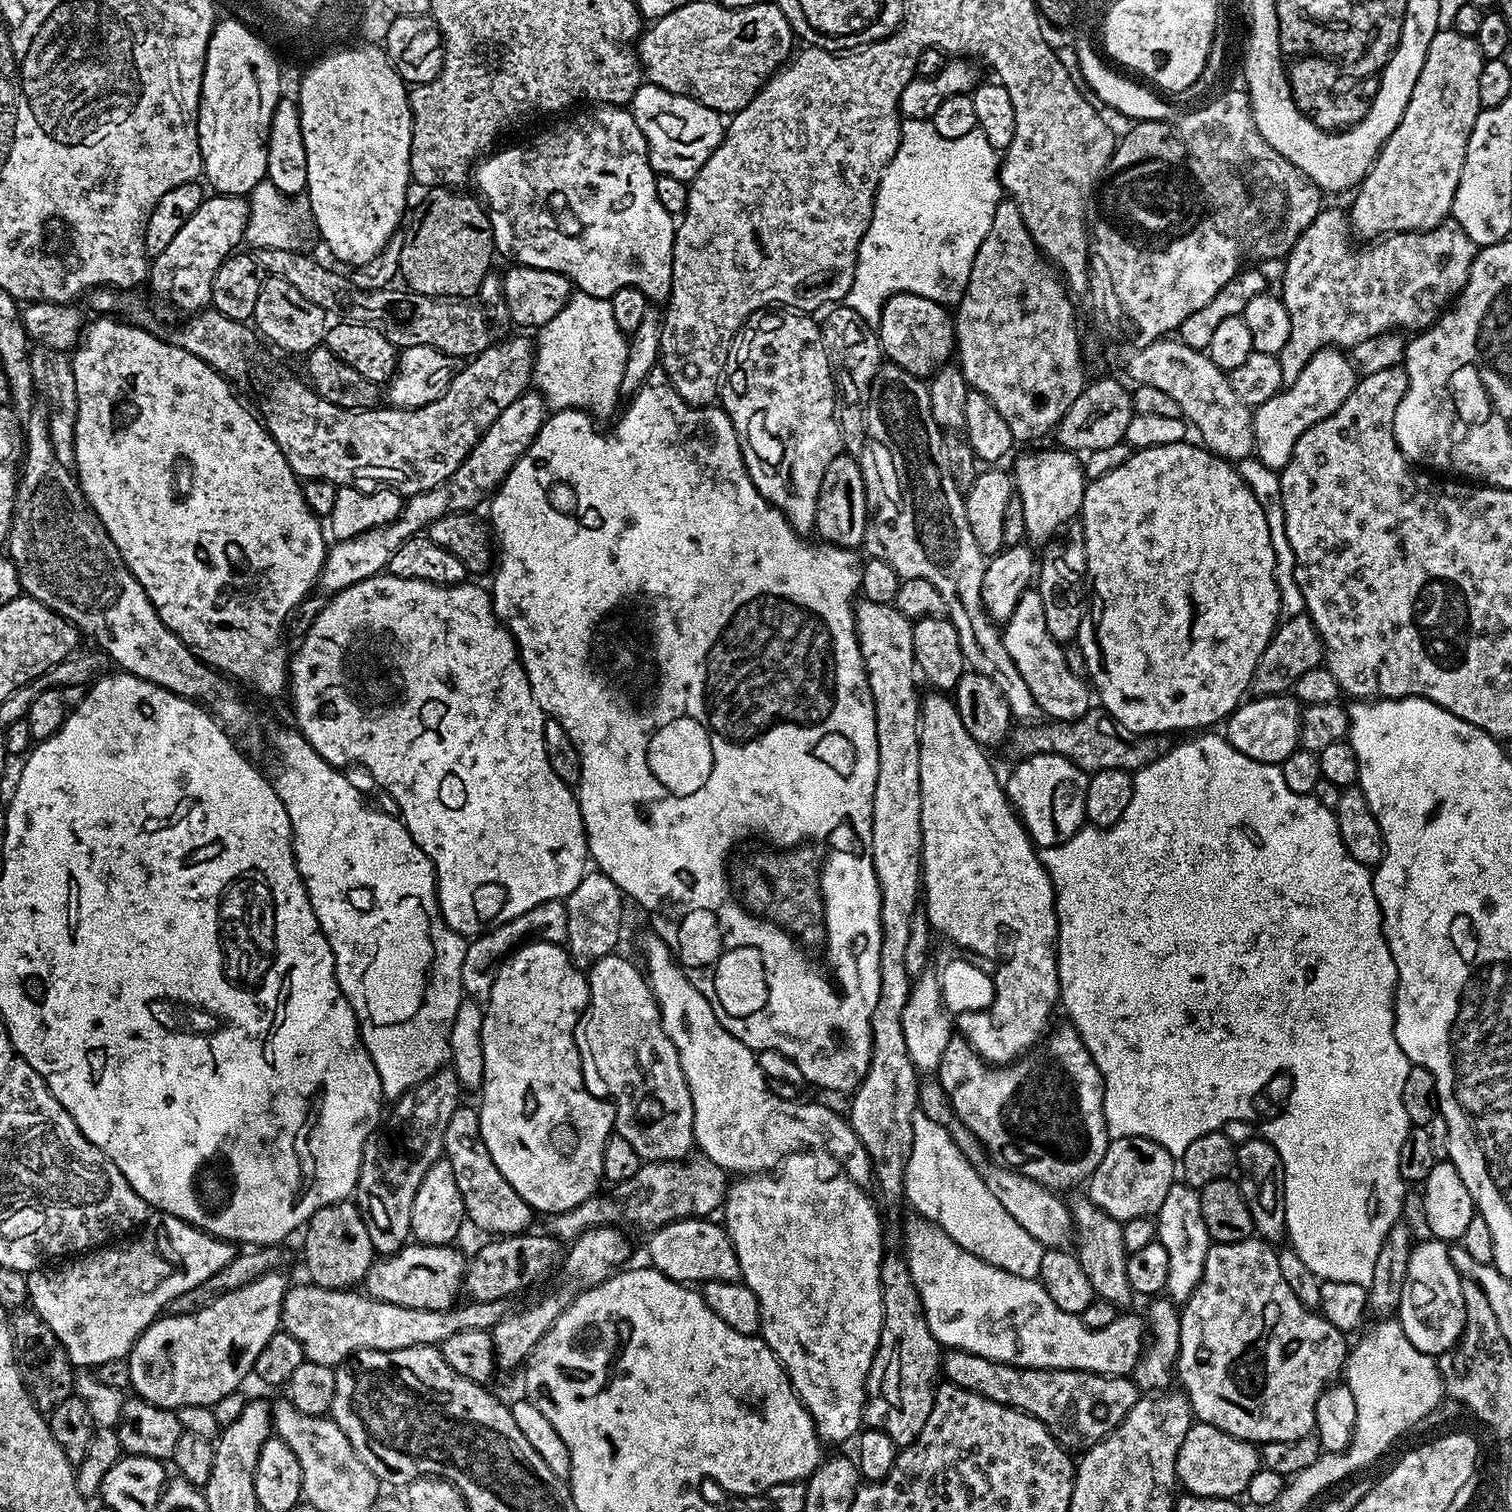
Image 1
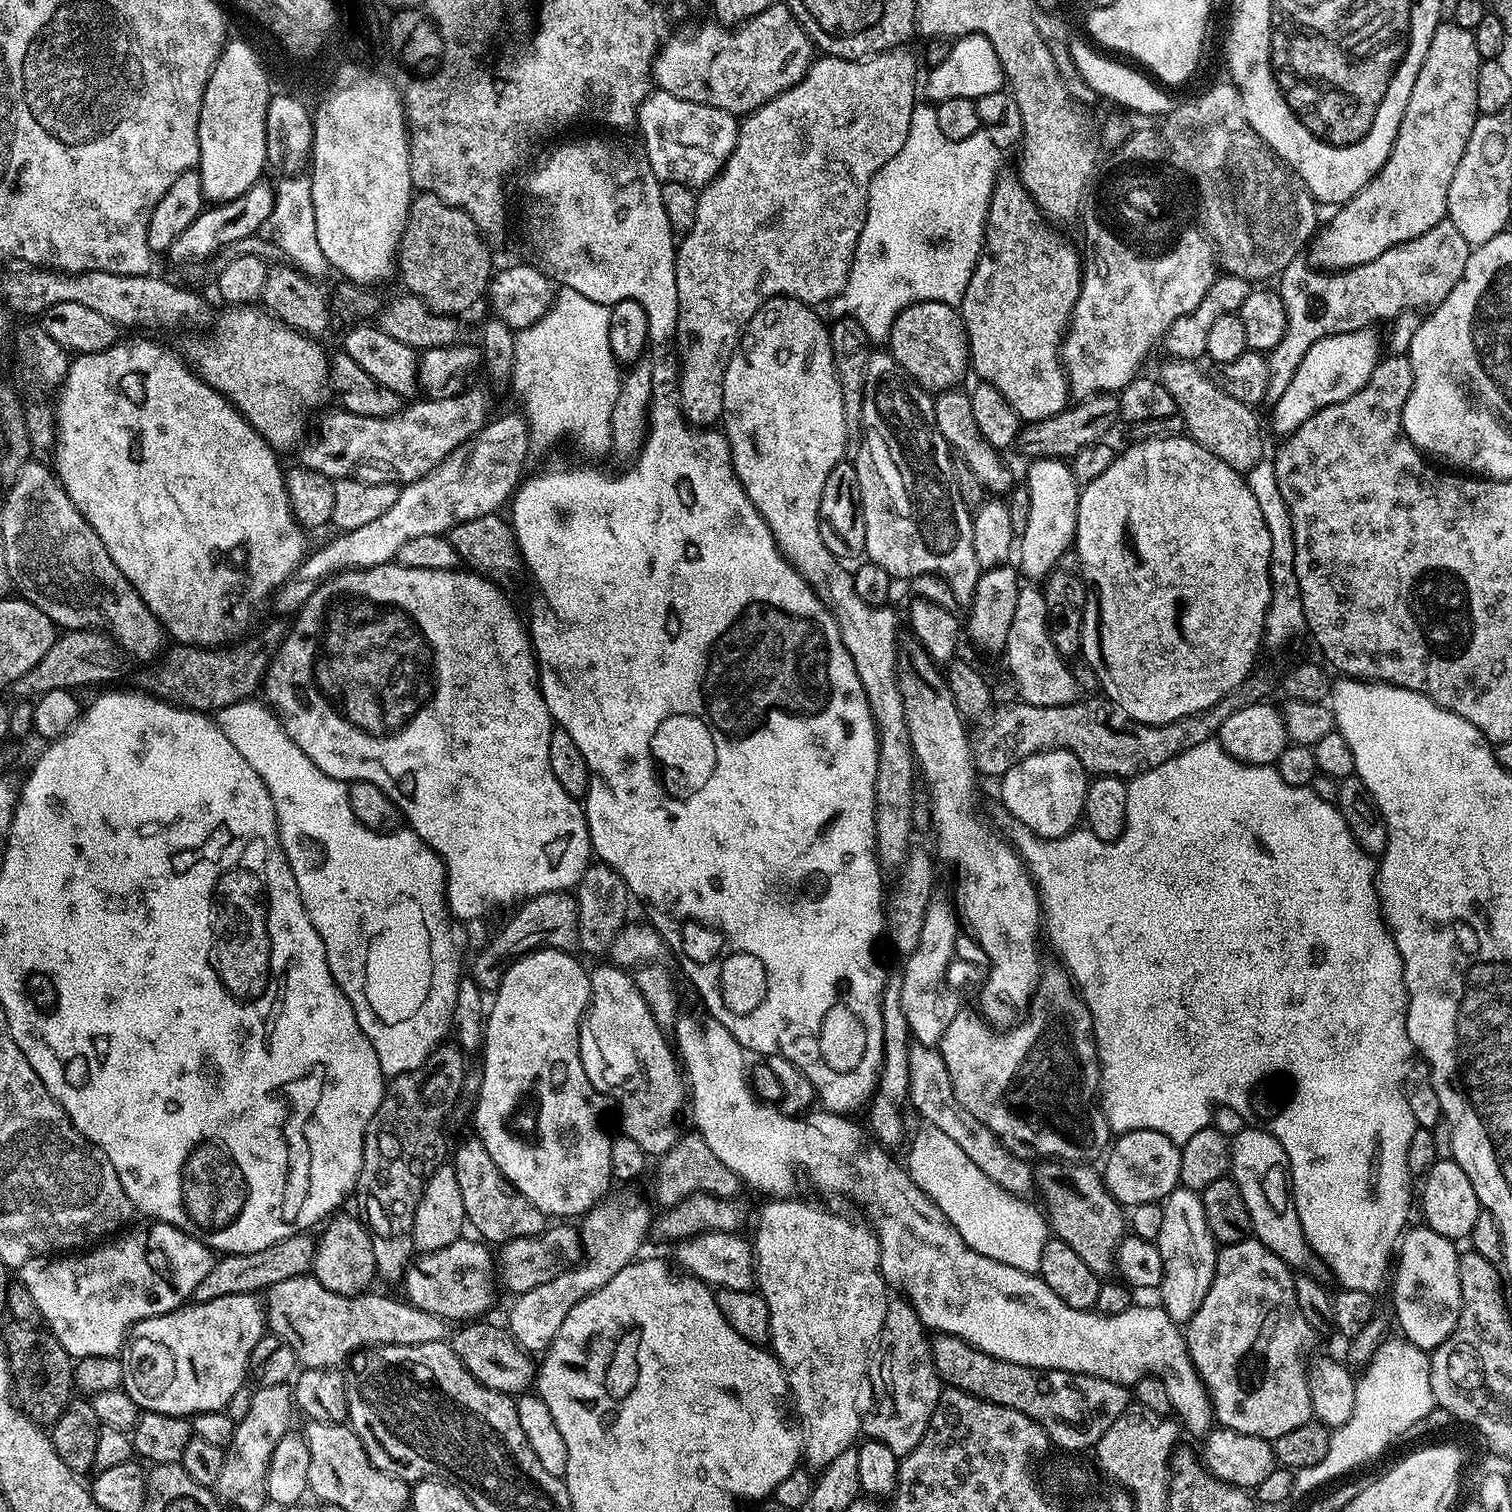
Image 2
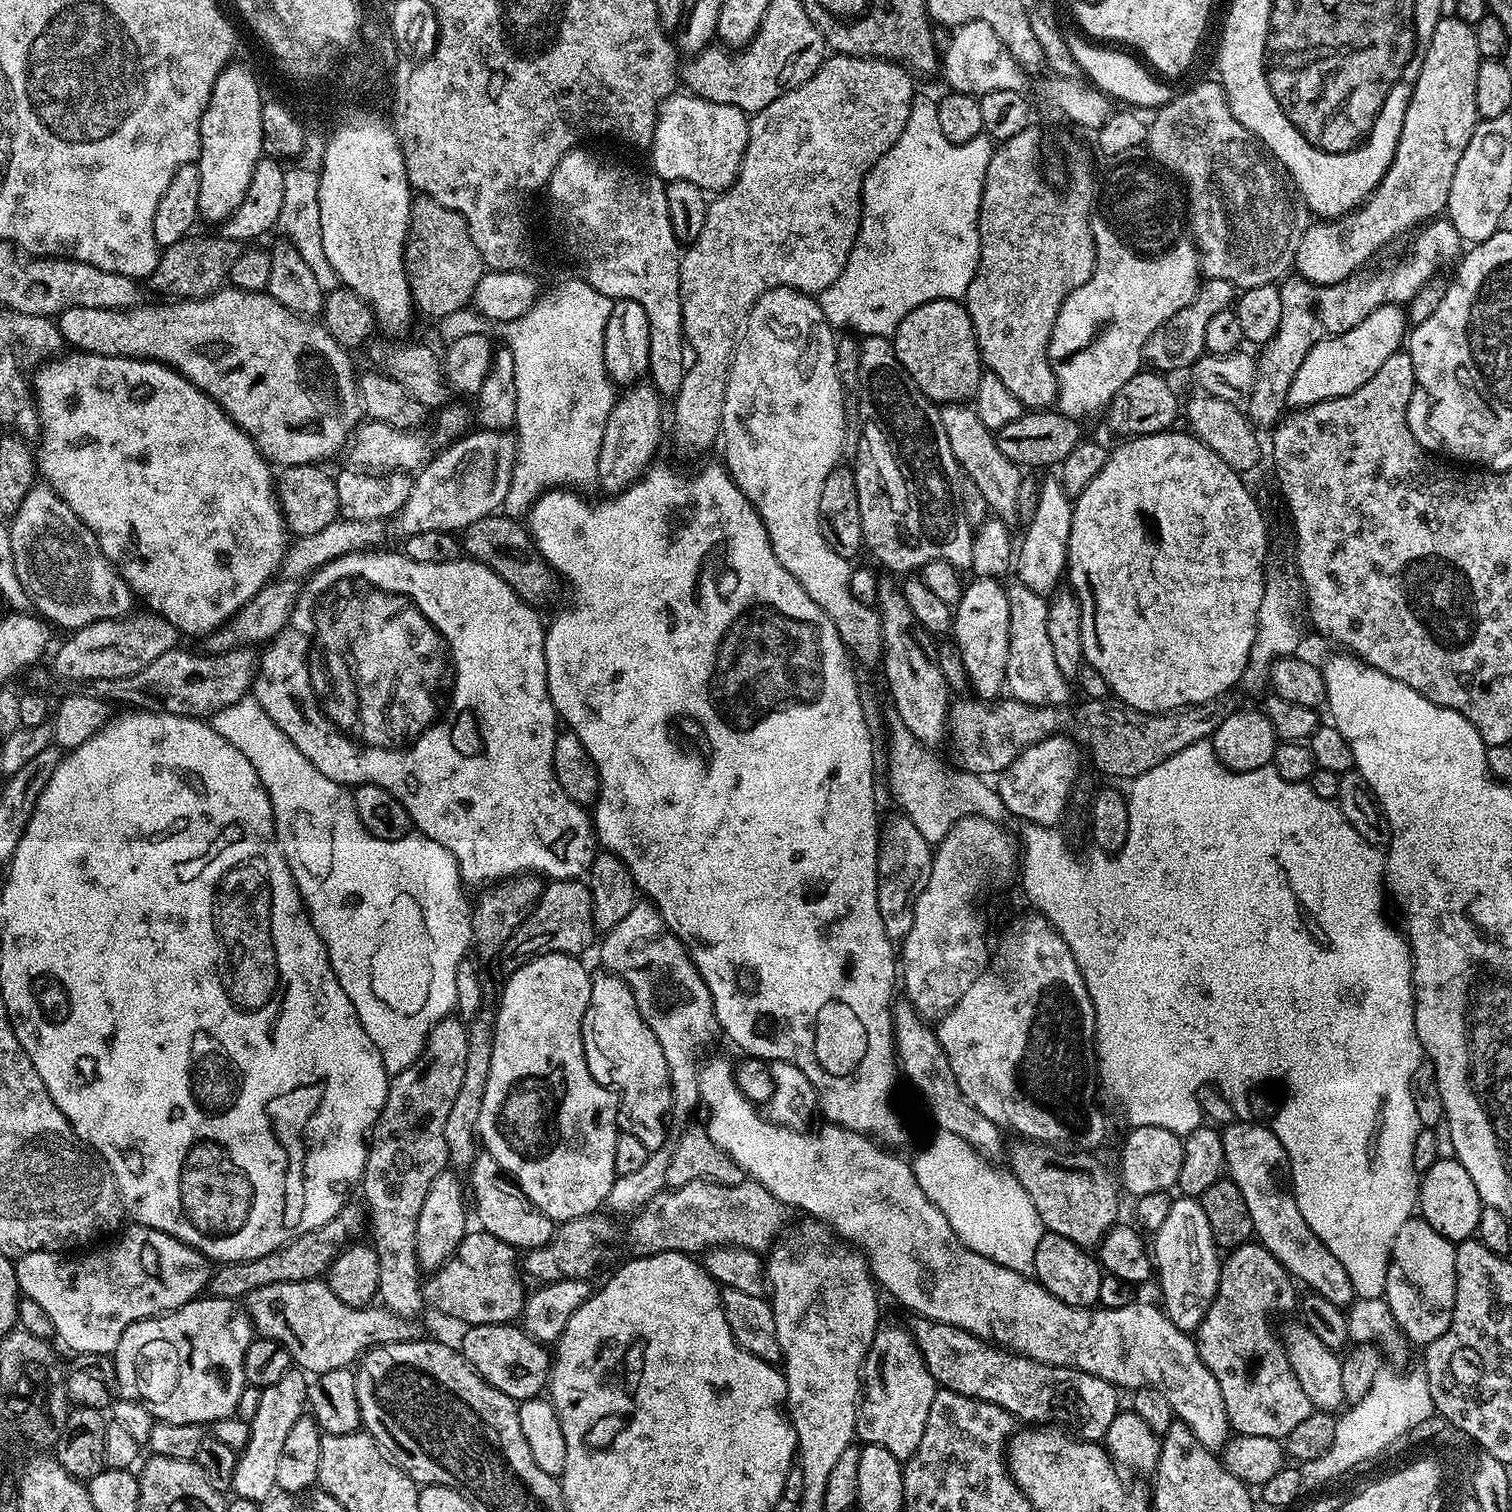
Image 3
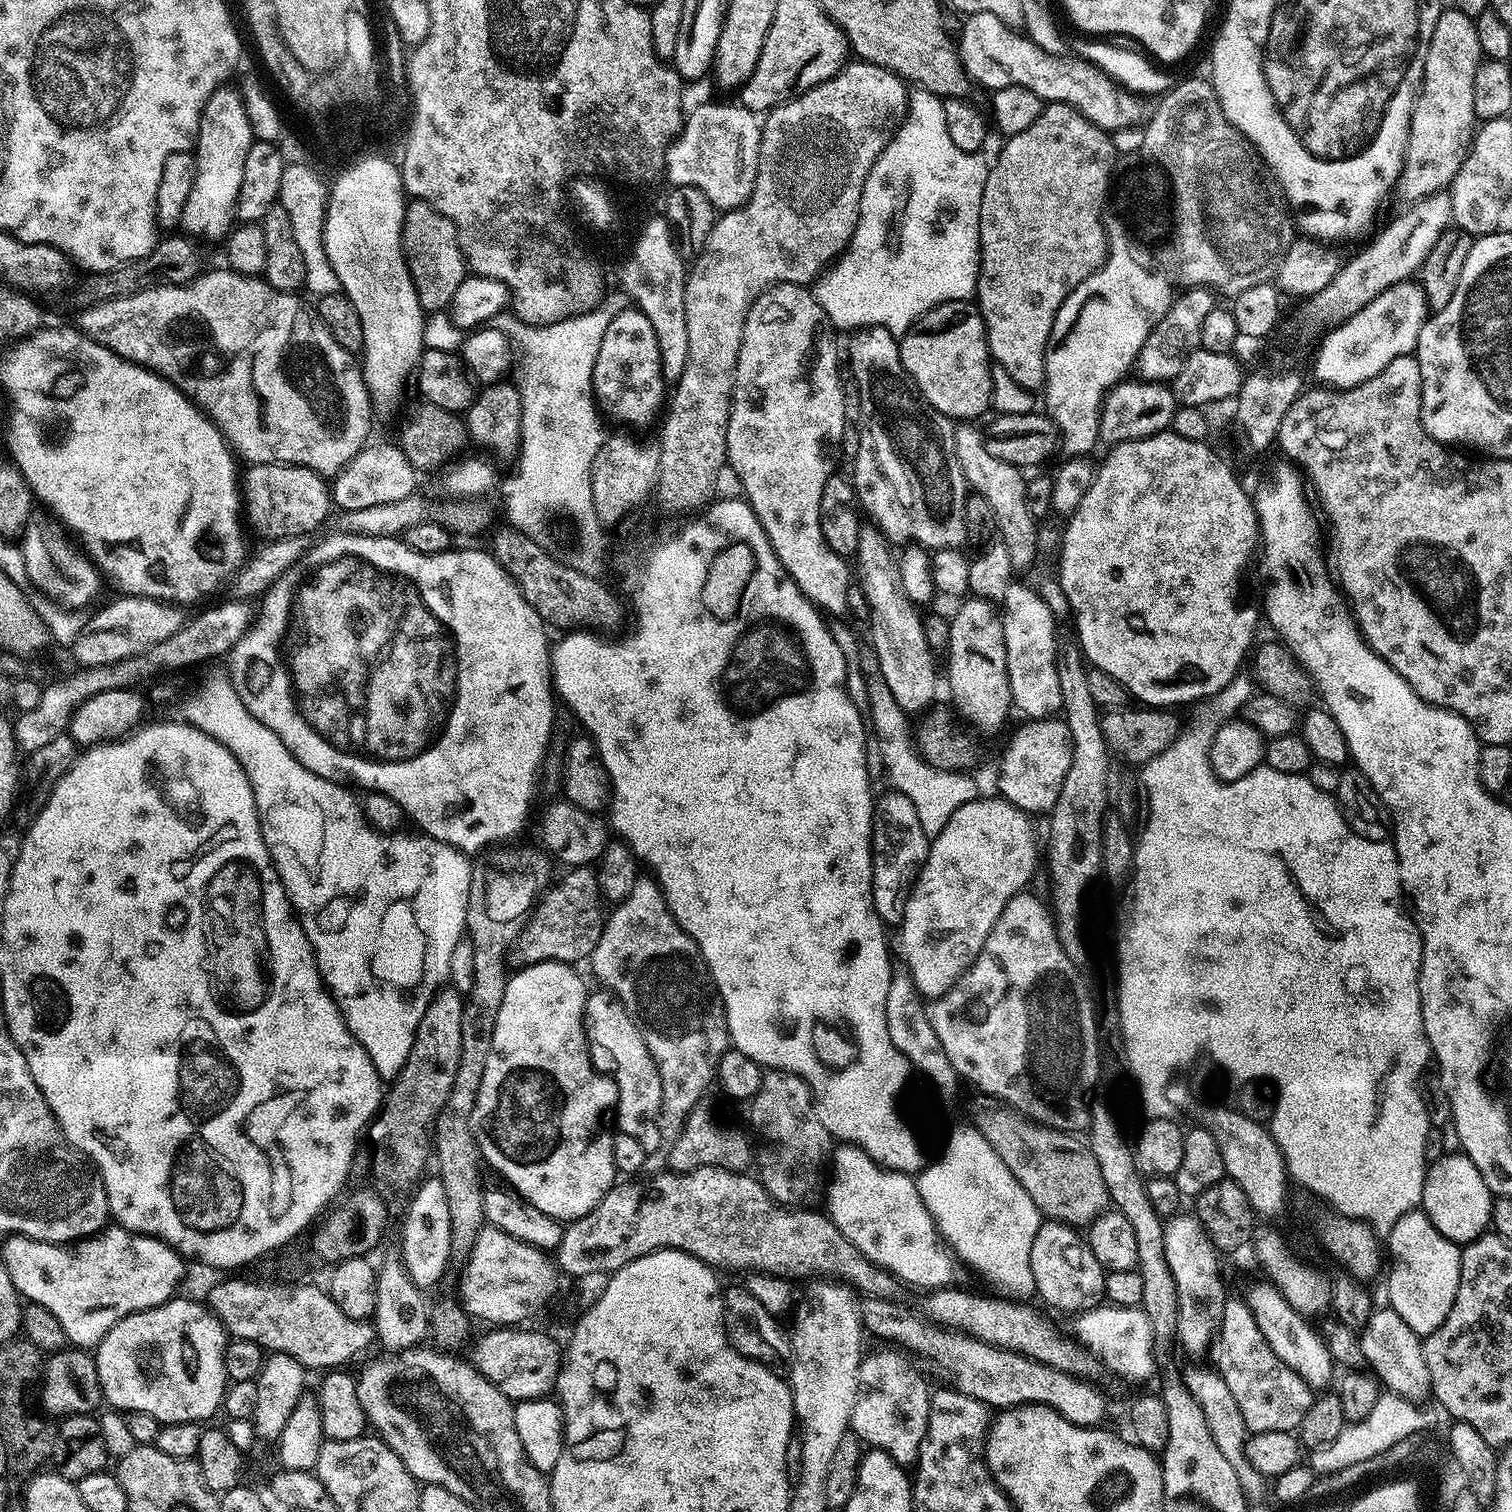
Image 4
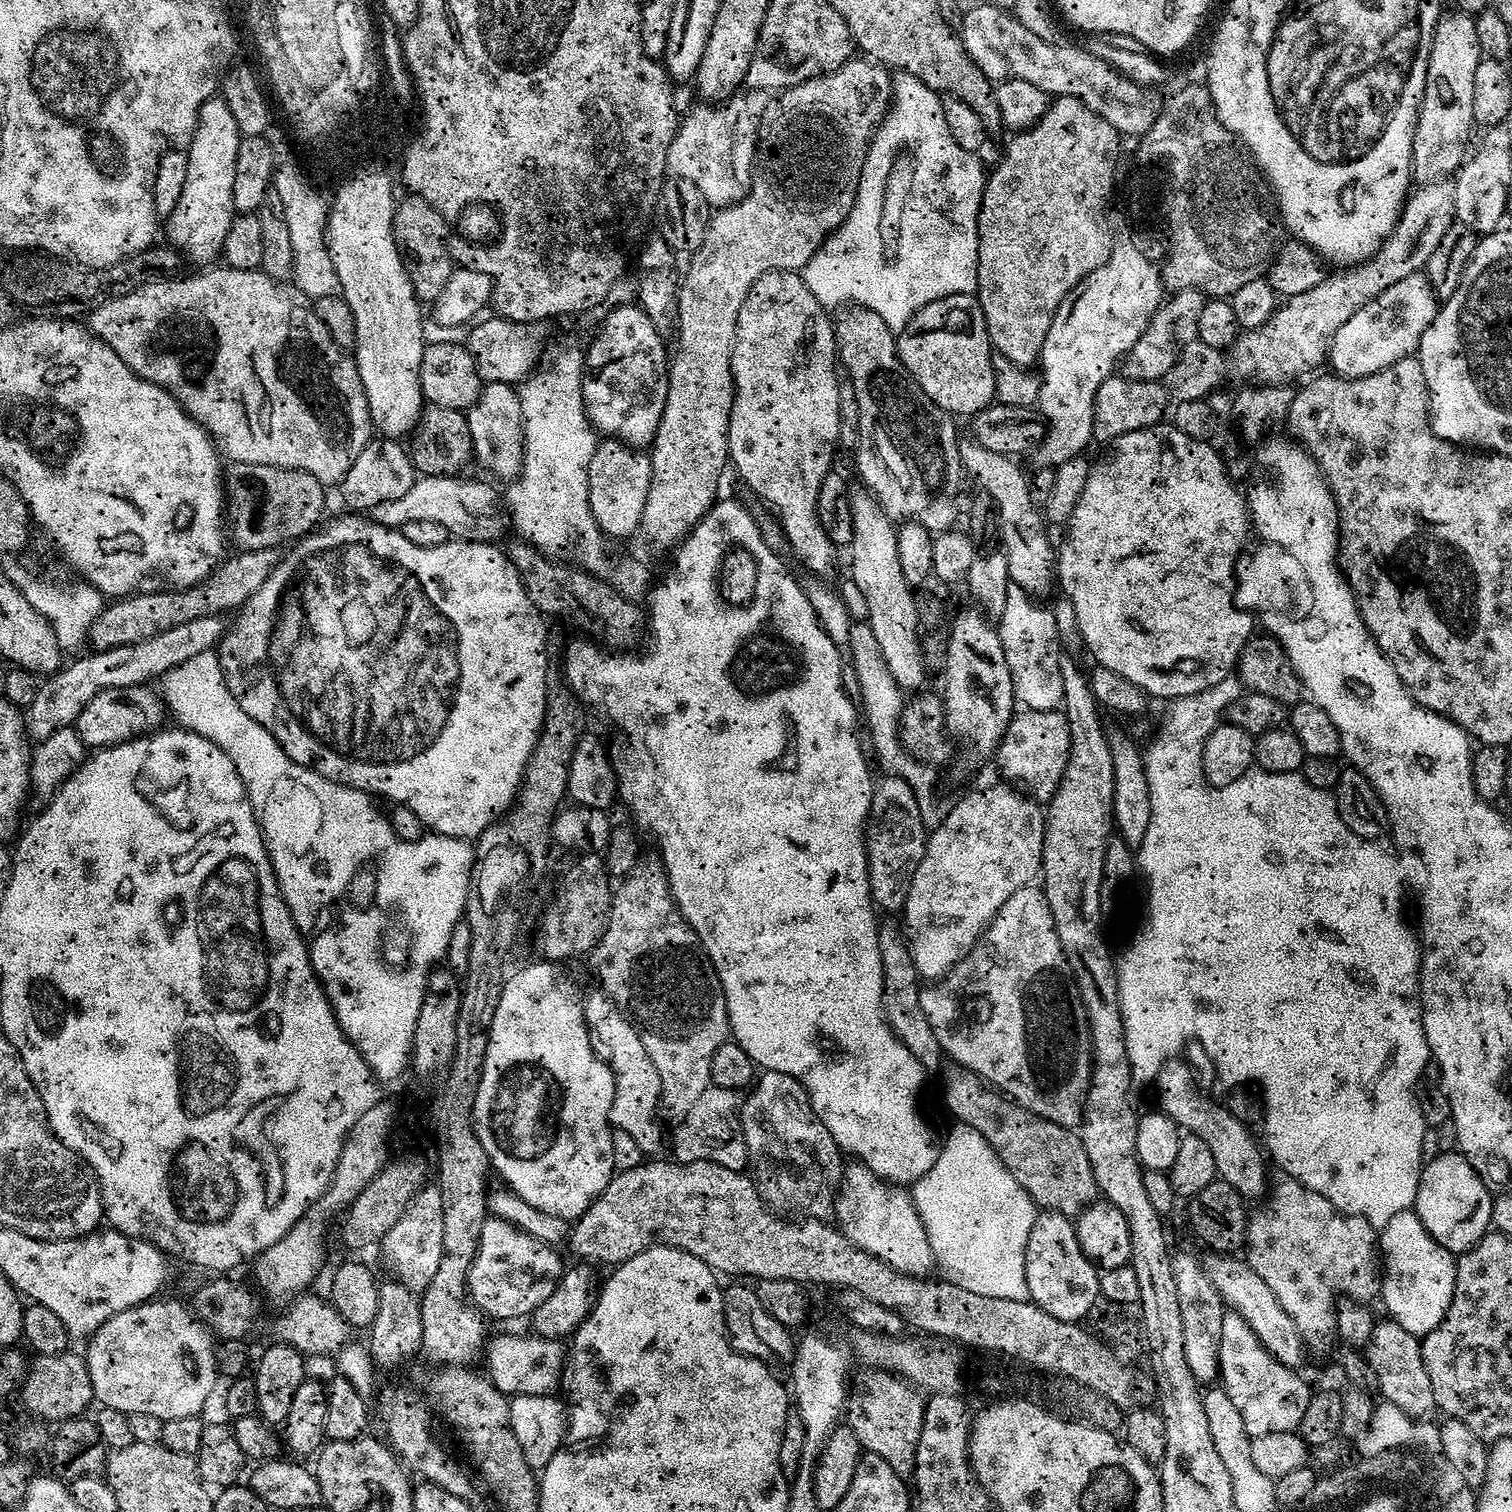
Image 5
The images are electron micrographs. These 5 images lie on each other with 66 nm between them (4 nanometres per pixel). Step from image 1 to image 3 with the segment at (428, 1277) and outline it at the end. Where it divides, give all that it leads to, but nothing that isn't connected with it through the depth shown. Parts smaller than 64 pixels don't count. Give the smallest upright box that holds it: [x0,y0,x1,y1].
[423,1231,526,1326]

